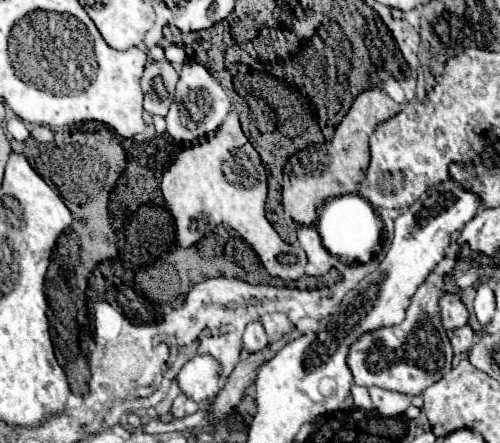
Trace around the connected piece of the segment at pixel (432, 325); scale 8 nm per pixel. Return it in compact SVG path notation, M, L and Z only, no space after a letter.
M429 273L429 277L411 297L411 303L405 309L403 323L367 331L349 347L347 365L355 385L375 385L405 395L419 395L451 369L453 353L447 331L441 323L439 309L439 299L443 295L443 279L445 277L441 273Z

